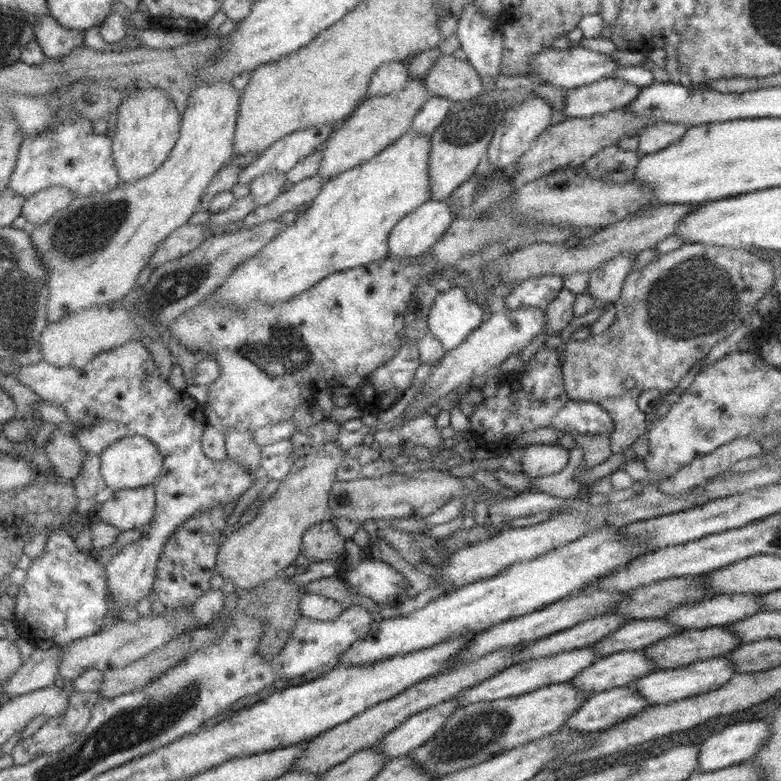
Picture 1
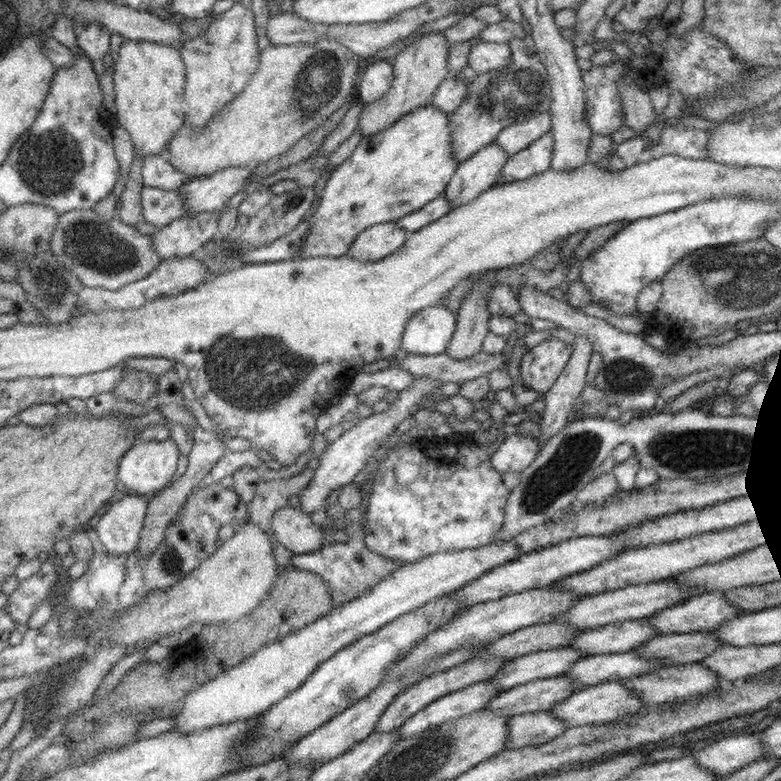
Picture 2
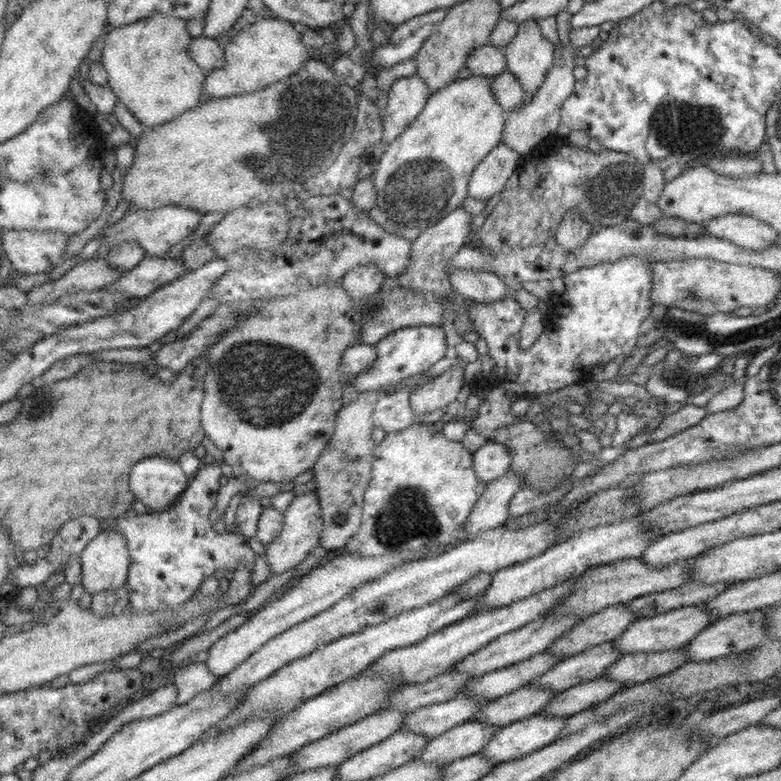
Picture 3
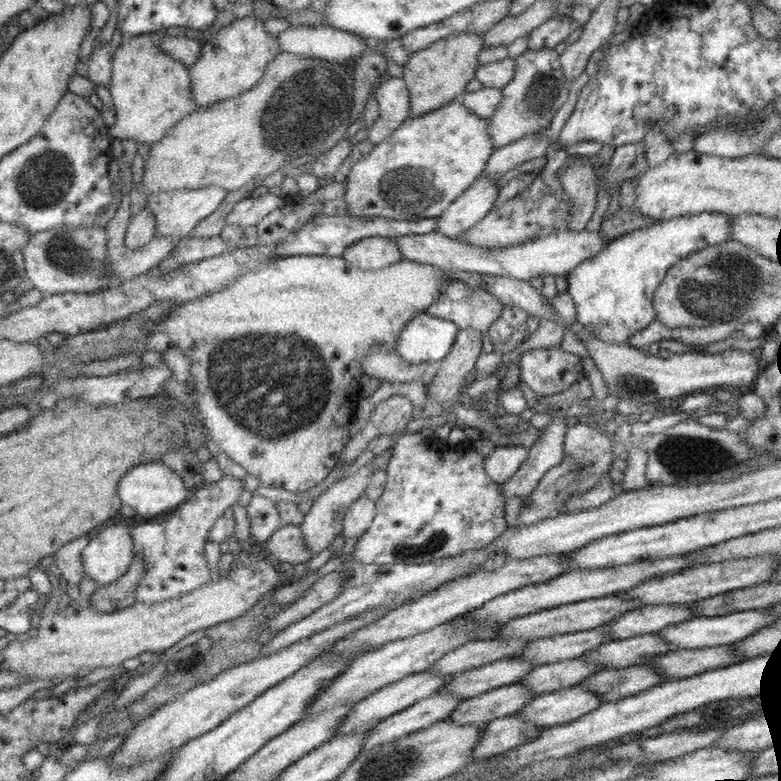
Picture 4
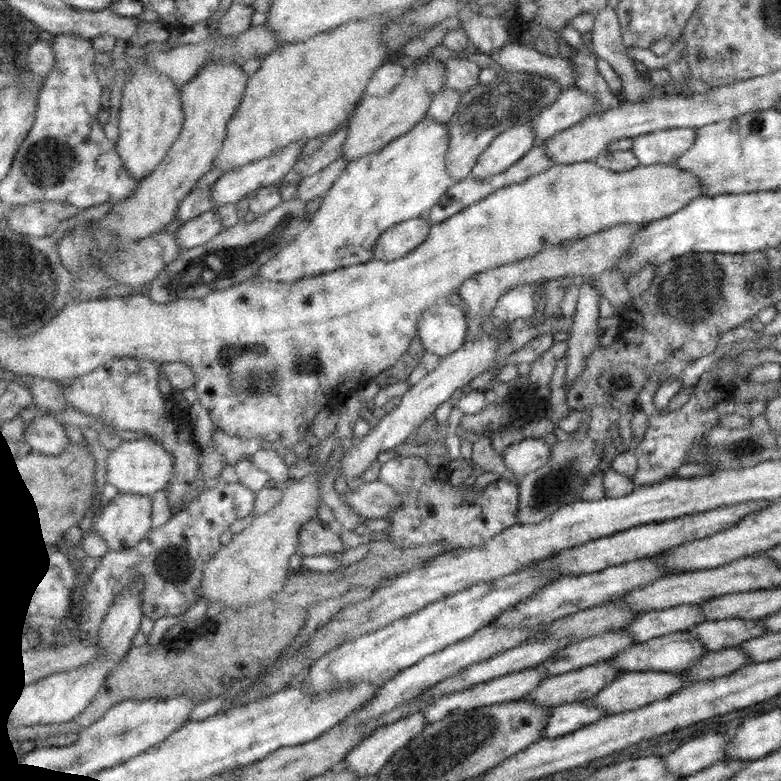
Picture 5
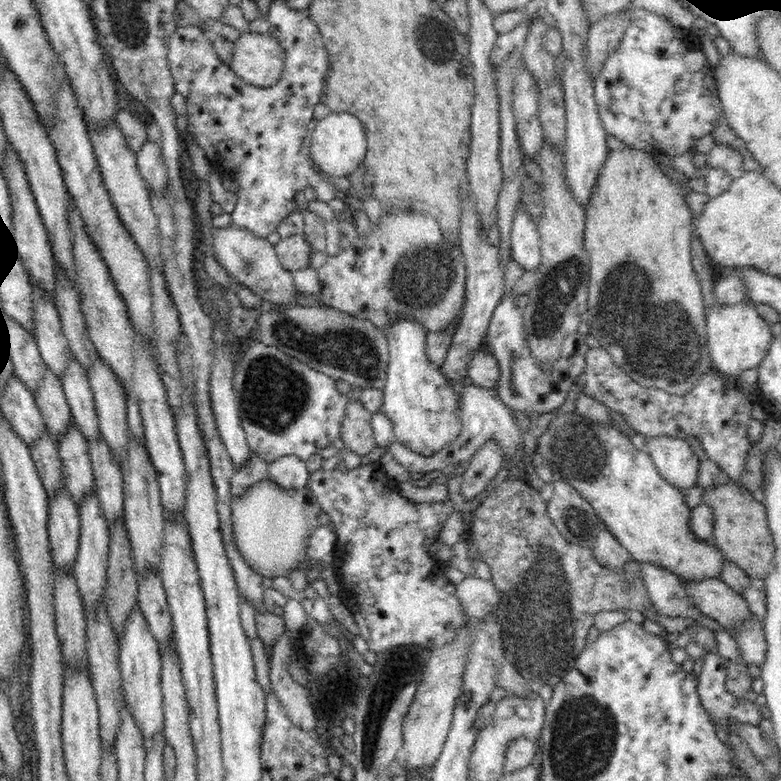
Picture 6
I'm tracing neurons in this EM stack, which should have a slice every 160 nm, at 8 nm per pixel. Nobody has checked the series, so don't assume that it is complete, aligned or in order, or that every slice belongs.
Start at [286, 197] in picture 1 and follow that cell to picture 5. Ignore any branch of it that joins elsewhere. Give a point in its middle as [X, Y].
[314, 185]

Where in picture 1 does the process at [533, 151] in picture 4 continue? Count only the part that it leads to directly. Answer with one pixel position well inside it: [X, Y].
[609, 94]

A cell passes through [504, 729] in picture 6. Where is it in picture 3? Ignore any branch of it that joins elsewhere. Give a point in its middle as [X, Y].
[747, 233]

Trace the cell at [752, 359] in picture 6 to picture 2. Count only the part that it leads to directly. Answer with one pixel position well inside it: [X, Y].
[219, 63]

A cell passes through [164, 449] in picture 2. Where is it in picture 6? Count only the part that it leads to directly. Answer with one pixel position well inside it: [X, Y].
[337, 145]

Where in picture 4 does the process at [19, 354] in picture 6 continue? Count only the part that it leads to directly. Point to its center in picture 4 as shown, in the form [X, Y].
[506, 701]

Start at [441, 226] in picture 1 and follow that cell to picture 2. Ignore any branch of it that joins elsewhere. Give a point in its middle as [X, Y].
[381, 240]

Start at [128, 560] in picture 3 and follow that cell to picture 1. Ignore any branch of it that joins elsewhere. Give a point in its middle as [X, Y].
[135, 509]

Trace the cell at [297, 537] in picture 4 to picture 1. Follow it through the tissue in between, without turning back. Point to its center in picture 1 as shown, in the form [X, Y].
[320, 542]

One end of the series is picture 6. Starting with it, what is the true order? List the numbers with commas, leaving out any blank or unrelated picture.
6, 3, 4, 2, 5, 1

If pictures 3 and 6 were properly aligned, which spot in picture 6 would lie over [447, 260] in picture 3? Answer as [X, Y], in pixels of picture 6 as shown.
[501, 465]

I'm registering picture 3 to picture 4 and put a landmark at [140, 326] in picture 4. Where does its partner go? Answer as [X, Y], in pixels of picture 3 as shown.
[139, 322]

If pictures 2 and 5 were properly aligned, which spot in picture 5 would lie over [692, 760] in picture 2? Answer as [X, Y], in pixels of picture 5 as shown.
[693, 750]

